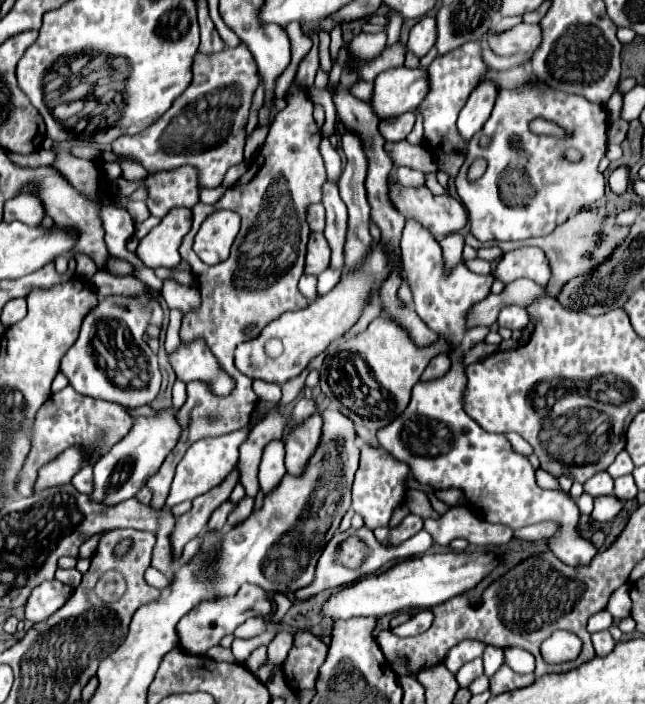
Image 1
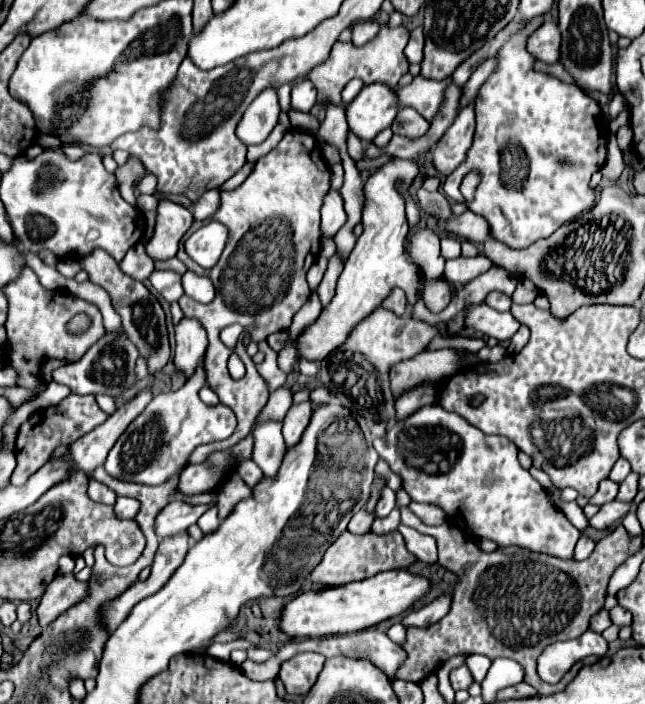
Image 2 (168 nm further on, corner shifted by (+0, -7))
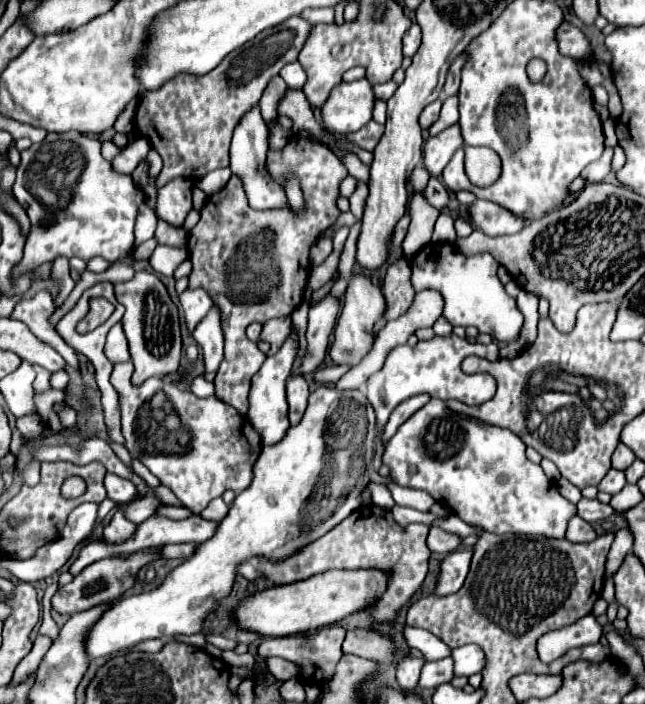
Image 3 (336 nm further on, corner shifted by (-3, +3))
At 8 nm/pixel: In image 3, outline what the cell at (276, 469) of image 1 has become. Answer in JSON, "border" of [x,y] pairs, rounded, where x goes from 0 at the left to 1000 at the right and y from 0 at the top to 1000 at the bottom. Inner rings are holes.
{"border":[[[451,463],[451,474],[445,477],[445,483],[439,486],[439,491],[433,494],[433,500],[426,506],[417,506],[405,526],[392,534],[389,543],[389,560],[386,560],[386,585],[383,585],[383,597],[392,602],[392,608],[402,614],[405,619],[405,631],[408,634],[423,634],[429,628],[436,628],[436,622],[445,616],[448,611],[448,597],[445,597],[445,568],[442,568],[442,543],[445,534],[454,523],[454,514],[460,509],[460,497],[464,497],[464,477],[460,477],[460,466]]]}

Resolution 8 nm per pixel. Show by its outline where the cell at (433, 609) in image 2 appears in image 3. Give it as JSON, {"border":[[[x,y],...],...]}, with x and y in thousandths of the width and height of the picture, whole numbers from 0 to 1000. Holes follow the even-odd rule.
{"border":[[[709,781],[699,784],[687,798],[684,798],[684,815],[674,832],[674,847],[696,847],[715,838],[721,818],[727,813],[727,798],[730,798],[730,781]]]}

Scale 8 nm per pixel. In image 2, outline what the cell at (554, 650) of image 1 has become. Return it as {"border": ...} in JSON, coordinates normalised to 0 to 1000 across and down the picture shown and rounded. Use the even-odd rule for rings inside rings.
{"border":[[[909,895],[893,909],[865,911],[843,920],[834,935],[834,957],[843,969],[865,969],[887,949],[890,940],[915,929],[936,932],[940,926],[943,912],[933,906],[933,901]]]}

